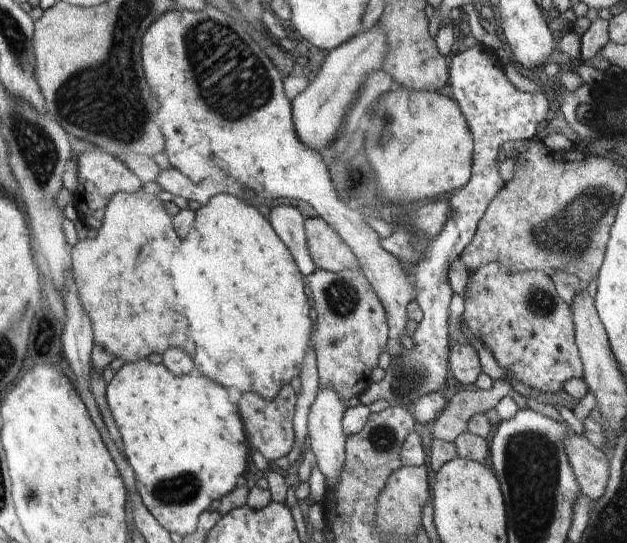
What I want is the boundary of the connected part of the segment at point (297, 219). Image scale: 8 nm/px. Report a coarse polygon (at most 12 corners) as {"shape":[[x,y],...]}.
{"shape":[[296,207],[270,209],[270,226],[307,276],[317,268]]}

